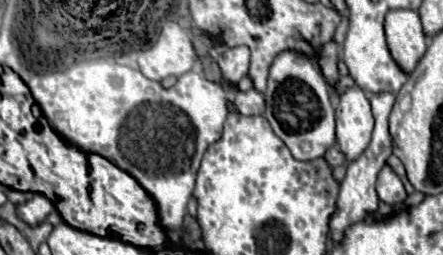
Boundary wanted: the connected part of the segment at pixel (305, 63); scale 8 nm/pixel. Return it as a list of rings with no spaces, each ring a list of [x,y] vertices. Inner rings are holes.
[[[286,50],[270,64],[266,88],[266,120],[274,134],[290,148],[292,156],[302,162],[316,160],[334,144],[334,108],[328,94],[328,84],[316,64],[302,52]]]

